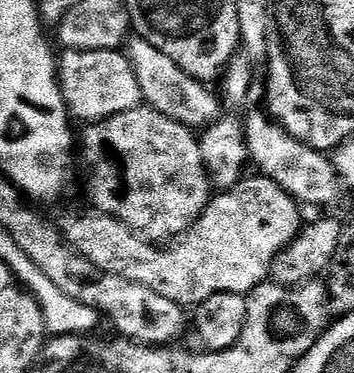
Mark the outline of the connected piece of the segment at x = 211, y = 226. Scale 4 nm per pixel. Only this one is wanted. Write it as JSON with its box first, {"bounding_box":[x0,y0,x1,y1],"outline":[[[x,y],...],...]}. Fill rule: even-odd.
{"bounding_box":[61,176,305,308],"outline":[[[244,176],[236,186],[216,193],[194,225],[178,240],[167,245],[148,242],[131,231],[125,223],[98,212],[65,215],[63,224],[61,222],[61,234],[67,245],[72,246],[81,256],[93,260],[97,268],[113,272],[113,276],[125,276],[125,280],[145,284],[145,288],[161,292],[161,296],[166,296],[184,308],[197,307],[209,300],[209,296],[217,296],[217,292],[250,295],[261,283],[272,277],[275,257],[301,233],[305,225],[303,214],[299,211],[302,210],[300,203],[289,192],[281,189],[271,178],[254,177]]]}

